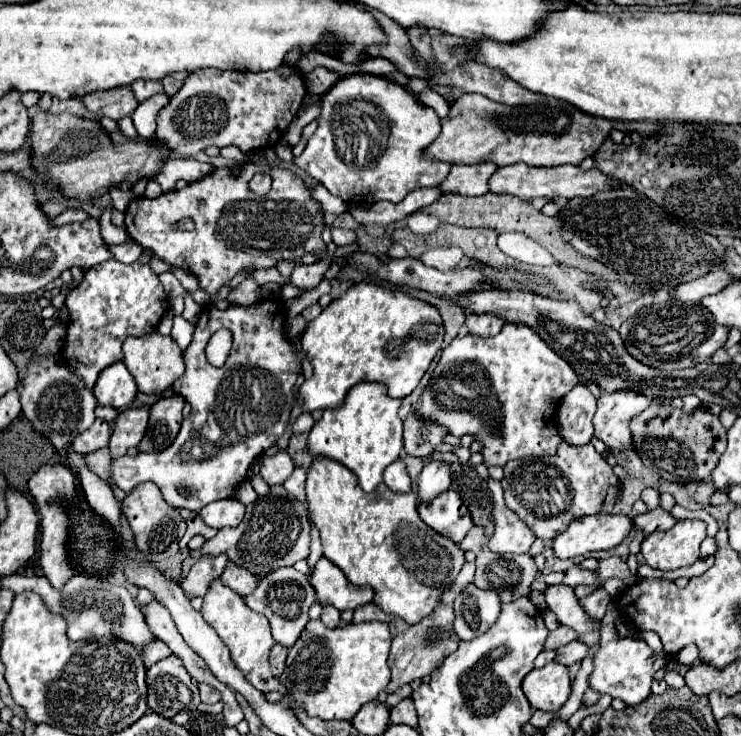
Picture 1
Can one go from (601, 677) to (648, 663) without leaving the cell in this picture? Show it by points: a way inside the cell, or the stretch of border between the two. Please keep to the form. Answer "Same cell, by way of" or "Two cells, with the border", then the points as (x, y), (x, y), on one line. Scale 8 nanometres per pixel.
Same cell, by way of (600, 674), (607, 669)

